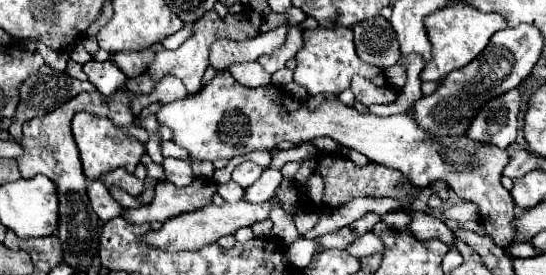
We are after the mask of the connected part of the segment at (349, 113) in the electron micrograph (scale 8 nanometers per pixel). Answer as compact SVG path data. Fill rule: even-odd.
M221 71L199 93L195 93L187 99L163 105L157 113L157 119L161 125L165 125L173 131L173 141L179 147L185 147L189 151L191 159L203 159L203 161L231 159L235 155L263 151L263 149L271 151L271 149L275 149L275 145L279 141L311 141L315 137L331 137L339 145L367 155L369 161L373 161L373 163L381 163L381 165L399 169L417 187L427 187L429 183L433 183L437 179L447 179L447 183L457 193L457 197L471 201L479 207L483 227L485 227L487 235L495 241L495 245L507 247L509 243L513 243L515 231L511 227L511 219L515 217L515 213L513 213L515 203L513 203L509 191L501 185L501 173L503 173L503 167L507 165L505 149L487 147L487 145L471 141L469 137L431 141L429 135L423 129L419 129L419 125L407 113L389 115L389 117L377 117L373 113L359 113L357 109L343 105L337 97L325 97L323 103L311 111L311 109L307 109L305 101L293 99L279 85L263 85L263 87L249 89L249 87L239 85L231 77L229 71Z

